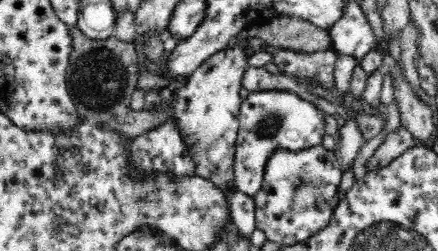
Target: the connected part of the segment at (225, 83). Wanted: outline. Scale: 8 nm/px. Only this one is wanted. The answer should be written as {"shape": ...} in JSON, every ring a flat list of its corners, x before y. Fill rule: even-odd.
{"shape":[[233,42,224,49,218,49,214,55,210,55,200,67,197,67,192,75,188,77,187,84,177,90,175,96,177,101,174,105,174,118,178,120,178,124,182,126,182,134,188,142,188,146,192,148,194,160,196,160,196,176,202,176,208,180,212,180,215,184,225,190,228,197,227,185,233,183,233,157,234,147,237,138,237,129,239,127,239,111,242,103,240,97,240,88,242,87,243,75,250,63,252,55,247,45,234,45]]}

